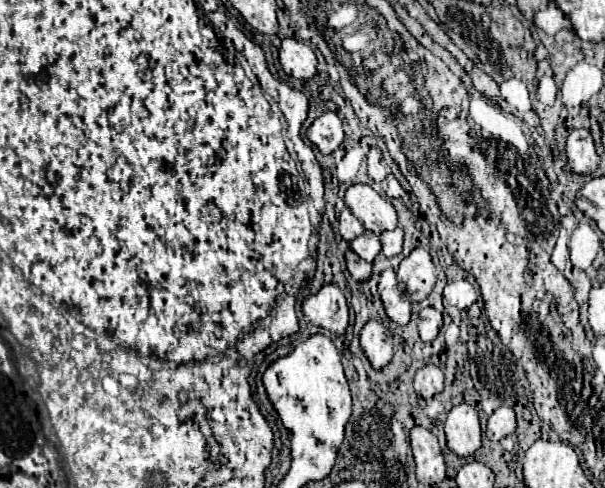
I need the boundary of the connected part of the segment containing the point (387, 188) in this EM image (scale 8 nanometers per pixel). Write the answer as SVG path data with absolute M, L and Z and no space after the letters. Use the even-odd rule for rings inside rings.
M386 175L386 179L382 181L382 189L388 197L402 197L406 193L394 175Z

